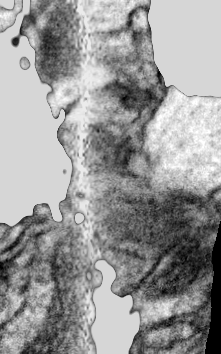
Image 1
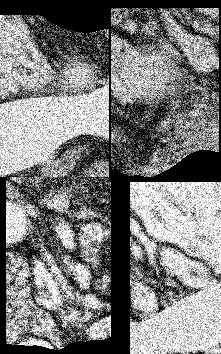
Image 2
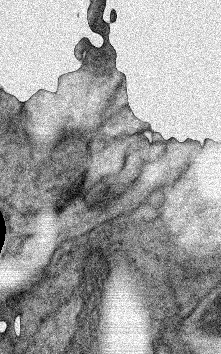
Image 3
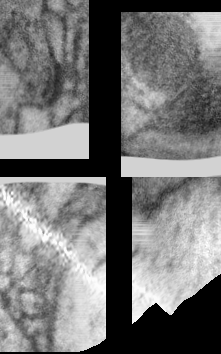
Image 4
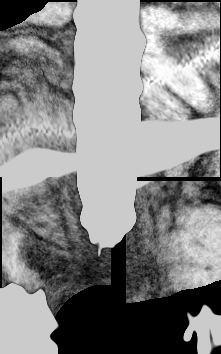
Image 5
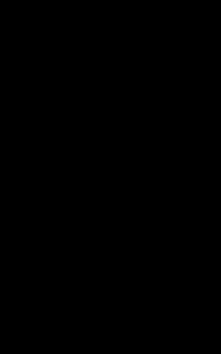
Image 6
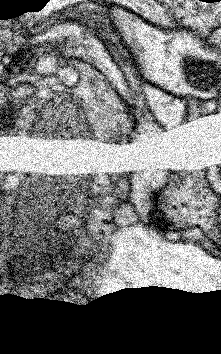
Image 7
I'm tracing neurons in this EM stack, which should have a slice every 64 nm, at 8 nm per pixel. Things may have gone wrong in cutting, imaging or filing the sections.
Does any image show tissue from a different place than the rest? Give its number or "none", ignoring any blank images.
none

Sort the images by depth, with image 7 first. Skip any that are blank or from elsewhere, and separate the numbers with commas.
7, 5, 1, 3, 2, 4

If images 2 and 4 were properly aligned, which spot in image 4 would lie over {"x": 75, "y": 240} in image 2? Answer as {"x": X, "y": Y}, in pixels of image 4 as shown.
{"x": 133, "y": 97}

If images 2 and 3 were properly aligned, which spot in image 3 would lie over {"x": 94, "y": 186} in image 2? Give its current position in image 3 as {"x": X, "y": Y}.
{"x": 107, "y": 272}

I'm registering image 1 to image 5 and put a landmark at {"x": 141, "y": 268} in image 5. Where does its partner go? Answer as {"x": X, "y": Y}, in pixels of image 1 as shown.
{"x": 171, "y": 207}

